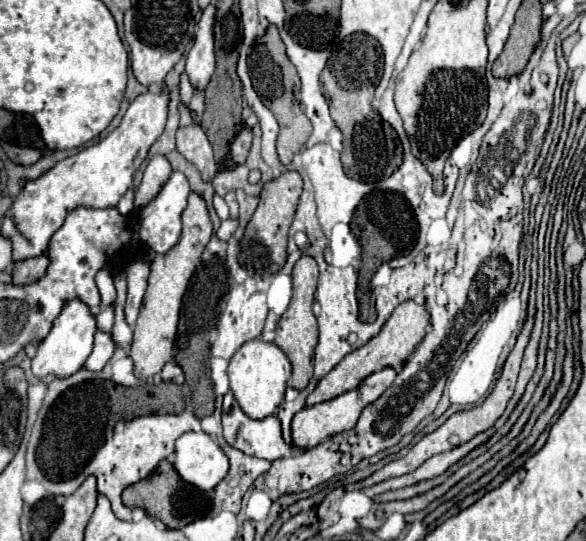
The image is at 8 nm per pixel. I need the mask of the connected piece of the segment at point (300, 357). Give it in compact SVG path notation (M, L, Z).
M302 256L292 270L292 300L288 310L282 314L278 326L276 326L276 340L274 344L288 356L292 362L292 388L304 390L312 378L312 356L314 348L318 344L318 324L316 316L312 314L312 302L316 294L316 280L318 280L318 266L312 256Z

